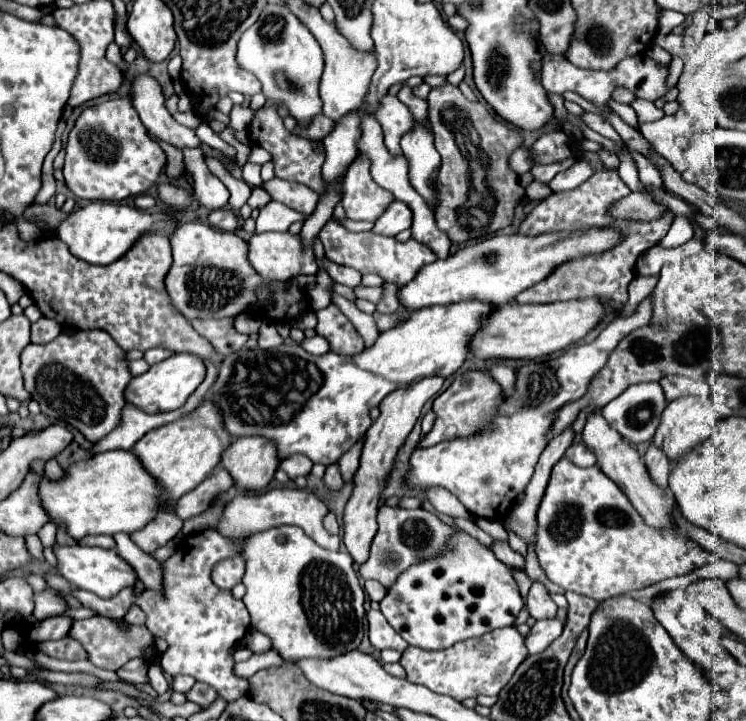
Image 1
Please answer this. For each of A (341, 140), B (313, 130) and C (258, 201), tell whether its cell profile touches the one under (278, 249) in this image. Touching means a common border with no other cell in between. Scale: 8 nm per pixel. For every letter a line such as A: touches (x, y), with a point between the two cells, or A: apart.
A: touches (301, 243)
B: apart
C: apart

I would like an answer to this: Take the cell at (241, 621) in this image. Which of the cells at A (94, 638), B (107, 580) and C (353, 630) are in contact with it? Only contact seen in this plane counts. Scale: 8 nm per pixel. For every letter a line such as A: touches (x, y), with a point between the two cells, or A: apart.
A: touches (105, 616)
B: touches (100, 596)
C: touches (248, 612)

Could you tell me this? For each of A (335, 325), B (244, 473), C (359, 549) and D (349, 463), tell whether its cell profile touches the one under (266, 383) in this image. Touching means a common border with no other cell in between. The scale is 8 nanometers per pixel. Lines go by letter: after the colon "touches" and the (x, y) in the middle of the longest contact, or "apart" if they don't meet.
A: touches (346, 354)
B: touches (262, 437)
C: touches (411, 385)
D: touches (349, 449)

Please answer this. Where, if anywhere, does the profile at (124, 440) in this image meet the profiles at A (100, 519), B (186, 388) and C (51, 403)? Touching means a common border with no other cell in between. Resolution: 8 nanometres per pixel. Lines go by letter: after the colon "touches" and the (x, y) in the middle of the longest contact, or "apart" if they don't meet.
A: touches (111, 449)
B: touches (177, 407)
C: touches (113, 429)

